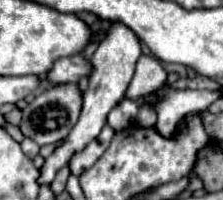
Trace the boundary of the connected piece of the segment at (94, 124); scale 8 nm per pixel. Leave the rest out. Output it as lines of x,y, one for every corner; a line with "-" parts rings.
110,22
110,28
106,30
106,38
98,44
96,52
92,54
92,64
94,64
94,72
88,78
88,90
84,94
84,106
80,112
80,120
78,124
72,128
72,132
68,134
68,138
64,138
64,144
60,148
54,150
54,154
50,154
40,170
40,184
50,184
56,176
56,172
70,162
72,154
80,152
80,148
84,148
84,144
88,144
90,140
94,140
100,134
100,128
106,124
108,112
124,98
126,88
134,76
134,66
136,60
140,58
142,50
140,50
140,40
138,36
124,26
122,22

